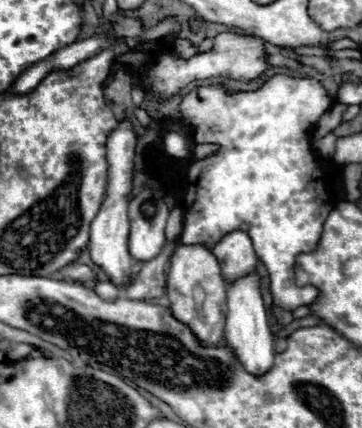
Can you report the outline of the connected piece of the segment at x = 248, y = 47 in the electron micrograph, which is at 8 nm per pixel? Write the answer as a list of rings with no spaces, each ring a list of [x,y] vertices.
[[[224,31],[214,37],[214,45],[210,51],[196,53],[190,59],[184,59],[178,51],[162,51],[156,57],[156,61],[150,67],[146,67],[142,83],[154,99],[166,101],[178,95],[192,81],[210,81],[210,79],[220,79],[220,77],[230,77],[230,79],[244,81],[244,83],[256,81],[268,69],[266,57],[268,53],[264,47],[264,39],[256,35],[240,35],[234,31]]]

